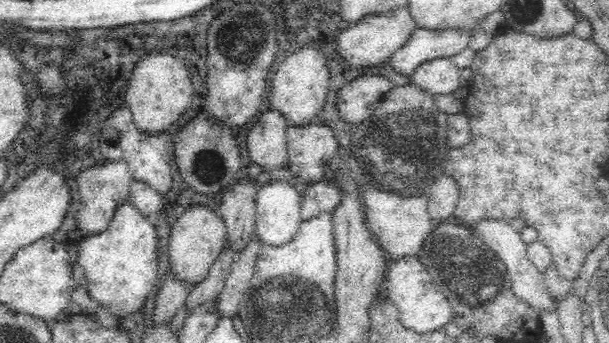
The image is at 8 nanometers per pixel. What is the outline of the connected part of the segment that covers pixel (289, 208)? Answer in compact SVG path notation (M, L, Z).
M284 181L265 183L258 188L255 202L254 235L262 245L286 244L303 221L300 216L302 196Z

